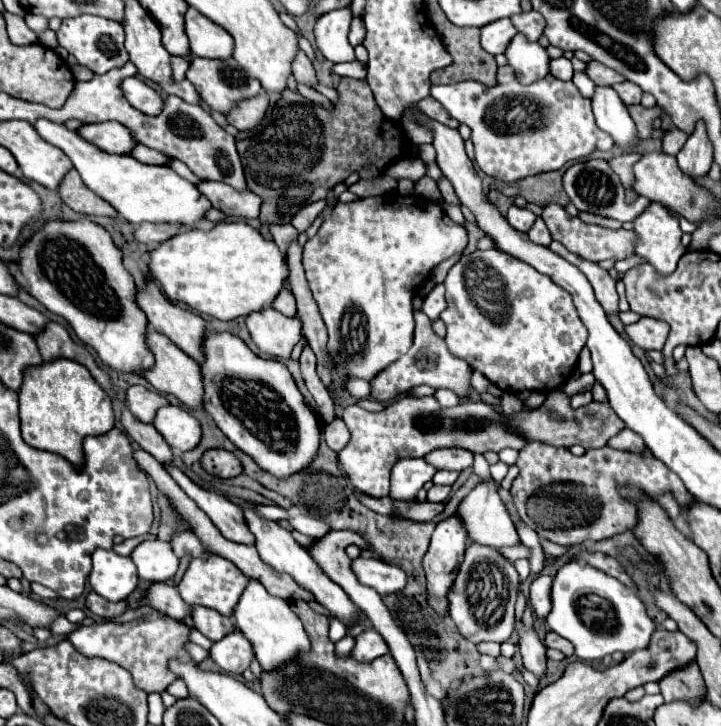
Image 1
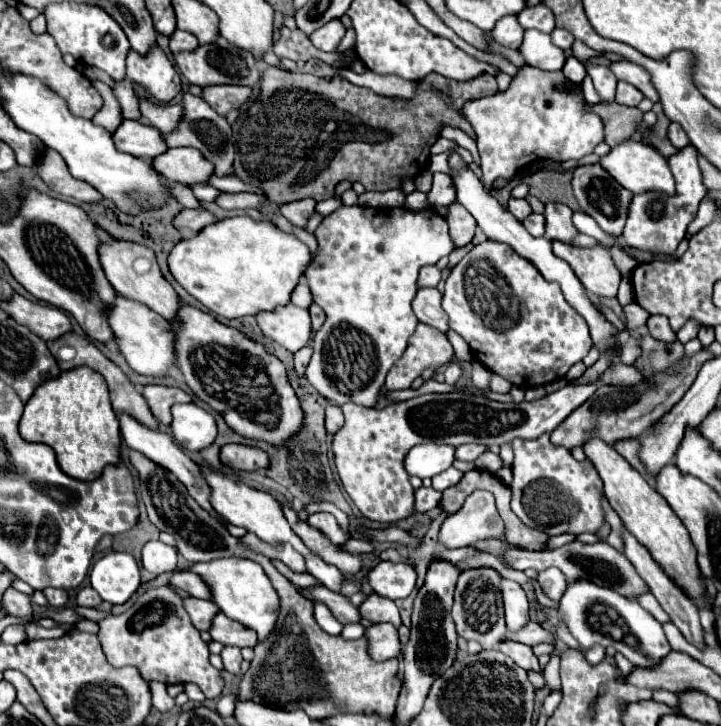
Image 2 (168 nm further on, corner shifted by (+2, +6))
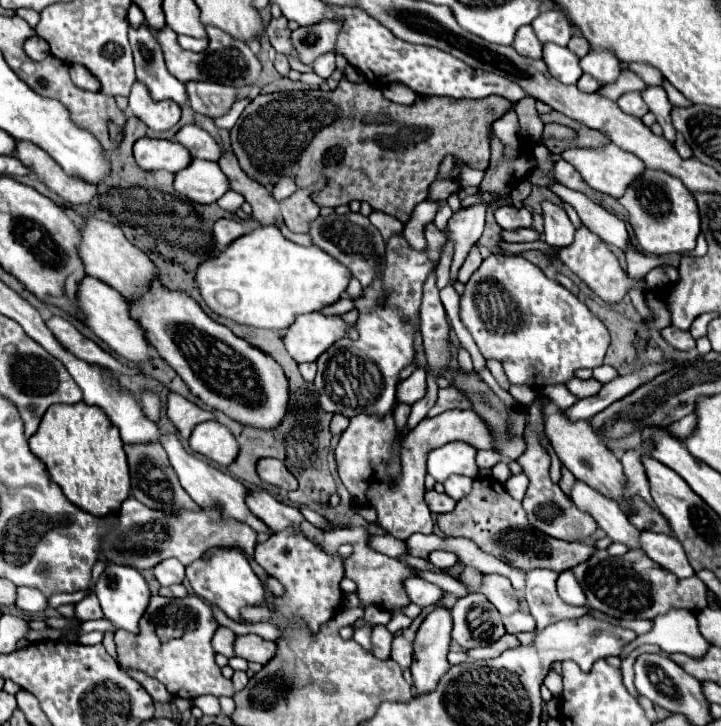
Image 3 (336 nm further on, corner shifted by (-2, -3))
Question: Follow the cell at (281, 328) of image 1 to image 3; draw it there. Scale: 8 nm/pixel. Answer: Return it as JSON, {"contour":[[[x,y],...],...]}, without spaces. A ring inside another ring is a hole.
{"contour":[[[320,312],[302,314],[288,328],[284,336],[286,350],[290,356],[302,362],[316,362],[322,352],[326,352],[340,338],[358,338],[358,332],[352,324],[346,324],[342,316],[326,316]]]}

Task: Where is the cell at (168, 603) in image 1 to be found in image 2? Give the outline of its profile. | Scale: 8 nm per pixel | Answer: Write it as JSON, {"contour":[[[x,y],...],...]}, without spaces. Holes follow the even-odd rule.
{"contour":[[[184,597],[182,603],[184,603],[186,613],[190,615],[194,627],[196,627],[198,631],[208,631],[210,619],[212,619],[212,615],[218,611],[218,607],[214,605],[214,601],[196,599],[196,597]]]}

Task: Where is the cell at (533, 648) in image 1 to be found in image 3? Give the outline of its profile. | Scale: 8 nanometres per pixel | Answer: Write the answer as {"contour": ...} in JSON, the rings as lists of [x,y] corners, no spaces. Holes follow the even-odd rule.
{"contour":[[[482,574],[480,592],[496,606],[496,610],[502,616],[510,616],[520,608],[518,600],[514,600],[516,590],[512,588],[512,582],[506,576],[500,574]]]}

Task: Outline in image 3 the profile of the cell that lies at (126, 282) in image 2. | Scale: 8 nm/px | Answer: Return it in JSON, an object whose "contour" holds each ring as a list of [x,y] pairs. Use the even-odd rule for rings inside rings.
{"contour":[[[86,216],[80,234],[82,238],[78,242],[78,256],[84,264],[86,274],[110,284],[122,296],[142,294],[148,290],[148,284],[158,278],[158,274],[154,272],[154,264],[150,264],[150,258],[140,248],[134,248],[134,244],[126,240],[118,226]]]}

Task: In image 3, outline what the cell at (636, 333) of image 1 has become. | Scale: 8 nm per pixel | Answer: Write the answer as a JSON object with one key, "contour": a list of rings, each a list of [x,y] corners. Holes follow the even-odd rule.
{"contour":[[[676,326],[664,328],[662,330],[662,338],[666,342],[670,342],[678,350],[692,350],[692,348],[696,348],[696,340],[692,338],[692,334],[688,330],[680,330]]]}

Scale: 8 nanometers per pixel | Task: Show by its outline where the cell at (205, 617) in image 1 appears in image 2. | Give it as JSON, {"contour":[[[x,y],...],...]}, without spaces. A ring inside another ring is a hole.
{"contour":[[[218,611],[210,625],[210,637],[220,641],[222,645],[238,645],[238,647],[254,647],[258,643],[254,631],[242,627],[238,621],[230,621],[222,611]]]}

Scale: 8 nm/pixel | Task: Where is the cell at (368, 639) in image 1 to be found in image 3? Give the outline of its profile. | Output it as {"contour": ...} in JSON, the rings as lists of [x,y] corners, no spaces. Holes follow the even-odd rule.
{"contour":[[[396,636],[392,642],[392,660],[398,662],[398,666],[404,670],[404,668],[410,668],[412,656],[414,656],[412,642],[404,636]]]}

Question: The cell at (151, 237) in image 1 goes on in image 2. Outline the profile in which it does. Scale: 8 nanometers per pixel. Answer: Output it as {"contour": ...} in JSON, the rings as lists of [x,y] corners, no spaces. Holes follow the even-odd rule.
{"contour":[[[182,209],[178,215],[174,215],[172,225],[184,235],[194,237],[202,227],[218,221],[210,211],[206,209]]]}

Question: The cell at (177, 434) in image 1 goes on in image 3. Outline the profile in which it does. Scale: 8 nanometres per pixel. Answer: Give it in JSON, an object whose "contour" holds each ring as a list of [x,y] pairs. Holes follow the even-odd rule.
{"contour":[[[220,422],[198,424],[190,436],[190,448],[222,468],[230,466],[240,452],[240,444]]]}

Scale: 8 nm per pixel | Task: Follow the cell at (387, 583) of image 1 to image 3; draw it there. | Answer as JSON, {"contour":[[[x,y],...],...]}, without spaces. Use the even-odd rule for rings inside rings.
{"contour":[[[410,578],[404,584],[406,594],[410,596],[410,600],[418,606],[436,606],[438,602],[442,602],[444,598],[444,590],[438,588],[432,582],[426,582],[422,578]]]}

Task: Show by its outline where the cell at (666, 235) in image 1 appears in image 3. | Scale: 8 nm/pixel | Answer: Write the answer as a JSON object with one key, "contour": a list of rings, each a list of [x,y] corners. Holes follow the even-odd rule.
{"contour":[[[644,168],[644,172],[626,188],[618,204],[626,210],[638,248],[644,254],[672,254],[694,250],[700,234],[700,216],[692,192],[674,176],[662,170]]]}

